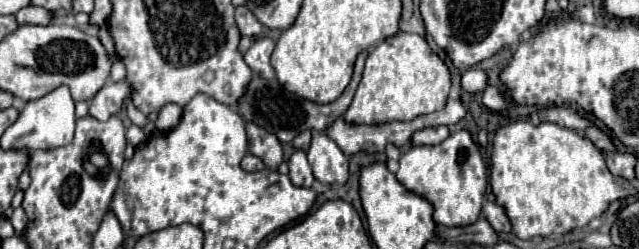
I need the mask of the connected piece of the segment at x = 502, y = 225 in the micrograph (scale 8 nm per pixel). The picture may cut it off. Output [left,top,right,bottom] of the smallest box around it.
[482,202,510,232]

